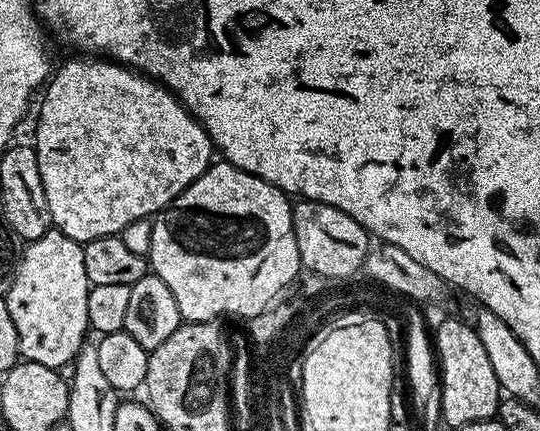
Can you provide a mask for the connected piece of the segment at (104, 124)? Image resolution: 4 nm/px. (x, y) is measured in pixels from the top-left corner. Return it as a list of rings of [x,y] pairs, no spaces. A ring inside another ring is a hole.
[[[78,58],[82,60],[66,60],[62,65],[53,69],[48,83],[45,85],[46,97],[42,100],[42,109],[38,112],[38,133],[32,139],[33,147],[40,162],[40,178],[44,182],[44,194],[48,198],[48,210],[53,227],[63,232],[68,238],[79,242],[95,240],[101,236],[116,236],[132,222],[153,217],[167,208],[179,194],[184,191],[200,174],[204,174],[212,163],[212,145],[210,136],[195,116],[190,115],[186,105],[165,88],[157,80],[152,80],[140,72],[127,68],[124,64],[115,64],[105,58]]]

